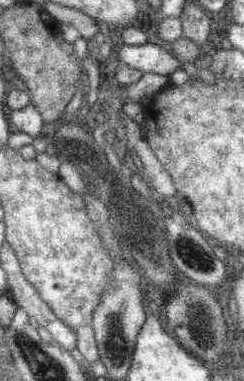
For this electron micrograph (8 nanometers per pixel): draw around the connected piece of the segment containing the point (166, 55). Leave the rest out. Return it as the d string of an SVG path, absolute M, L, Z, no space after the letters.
M145 42L143 45L123 44L117 58L118 66L125 64L143 73L157 73L168 77L173 71L180 69L191 78L199 79L196 75L197 67L192 62L179 62L171 52L150 42Z

